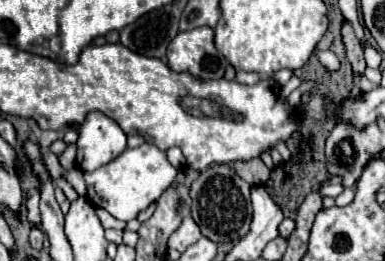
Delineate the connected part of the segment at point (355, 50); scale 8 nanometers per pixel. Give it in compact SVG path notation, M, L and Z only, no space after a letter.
M343 21L341 35L343 35L343 43L345 43L345 49L347 49L347 59L349 59L351 67L353 67L353 73L355 73L355 75L363 75L363 73L365 73L363 47L361 47L361 41L359 41L359 39L355 37L355 33L353 33L351 21Z

